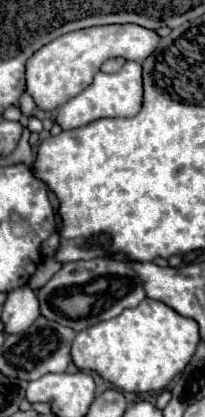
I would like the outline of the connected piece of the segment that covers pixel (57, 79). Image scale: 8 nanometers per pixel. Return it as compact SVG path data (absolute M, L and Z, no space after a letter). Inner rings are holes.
M109 24L109 26L93 26L75 30L55 38L53 42L39 48L27 62L27 92L33 96L35 104L41 110L55 110L65 104L69 98L77 96L81 90L93 82L95 72L99 72L101 64L109 58L121 56L133 62L145 62L149 54L157 48L159 34L155 30L145 30L137 24Z

